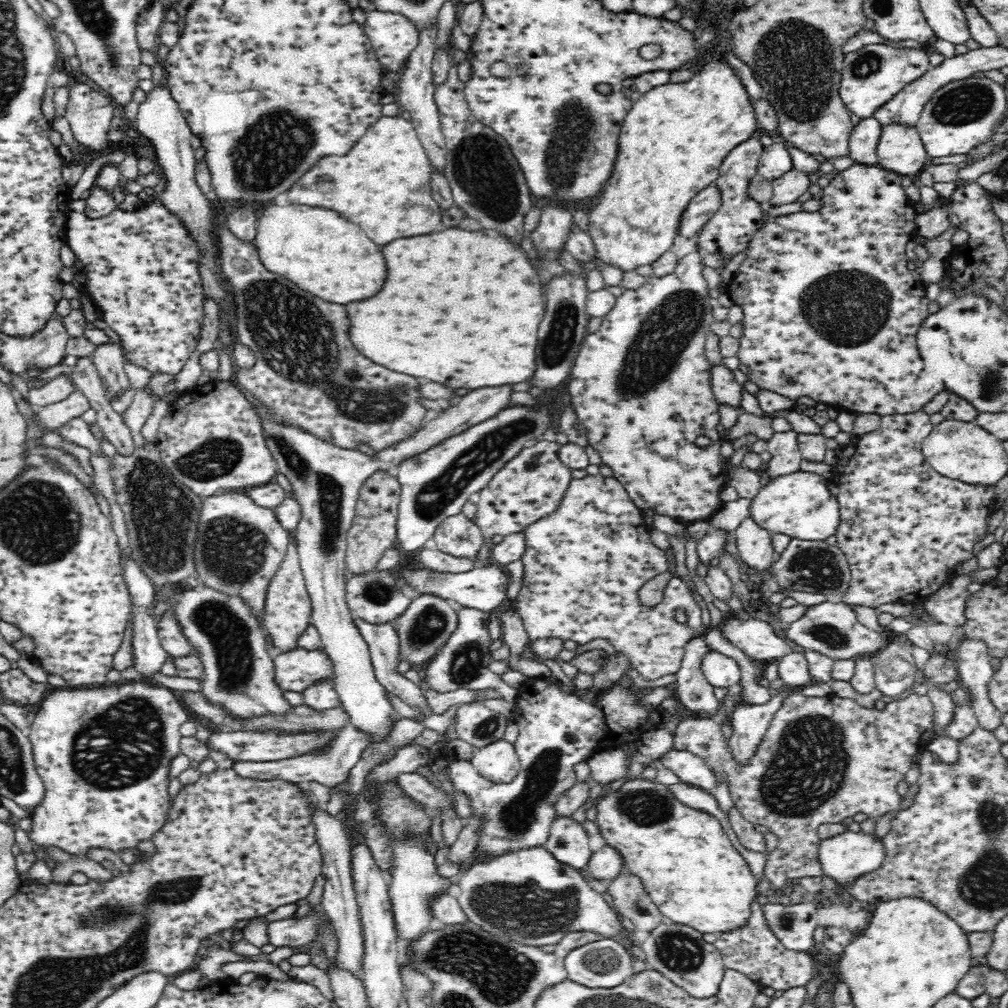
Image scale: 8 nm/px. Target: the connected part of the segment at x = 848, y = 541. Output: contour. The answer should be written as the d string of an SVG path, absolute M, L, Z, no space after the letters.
M923 410L914 413L894 413L881 417L880 427L872 433L864 434L839 449L837 452L838 460L832 472L831 481L838 486L838 494L835 496L839 506L839 523L836 528L836 540L838 548L845 554L849 569L851 570L851 581L846 589L846 594L842 596L842 602L847 605L870 606L875 609L878 605L888 602L911 603L912 605L921 603L927 596L934 594L948 579L955 575L954 568L962 562L966 562L973 556L974 545L982 541L988 534L987 521L995 507L995 486L972 485L961 480L948 478L933 470L921 451L921 442L932 432L930 415Z

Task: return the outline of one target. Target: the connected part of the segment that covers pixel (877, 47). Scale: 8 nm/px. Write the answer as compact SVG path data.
M886 42L868 44L856 52L844 55L839 95L849 112L860 118L868 118L877 106L884 104L930 67L929 52L925 48L899 48Z

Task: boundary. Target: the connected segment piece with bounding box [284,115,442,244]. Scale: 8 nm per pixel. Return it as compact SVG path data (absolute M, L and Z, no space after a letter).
M379 116L344 156L320 158L286 194L290 204L324 206L362 226L376 242L428 234L440 228L440 206L430 192L430 166L425 148L406 116Z

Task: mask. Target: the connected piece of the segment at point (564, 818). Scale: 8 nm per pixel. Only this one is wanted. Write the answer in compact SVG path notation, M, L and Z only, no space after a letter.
M559 815L551 822L548 838L542 846L560 862L585 871L592 854L588 840L582 823L576 822L572 815Z

